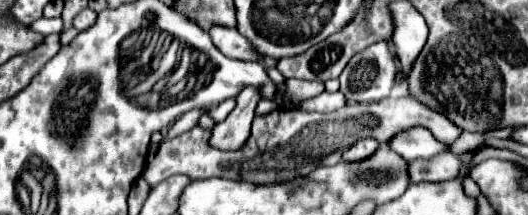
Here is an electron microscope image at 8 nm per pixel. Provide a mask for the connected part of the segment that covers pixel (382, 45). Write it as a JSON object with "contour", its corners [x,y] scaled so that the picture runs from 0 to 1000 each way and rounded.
{"contour":[[[714,195],[672,251],[642,353],[646,428],[661,474],[714,474],[741,437],[748,400],[752,279],[733,195]]]}

